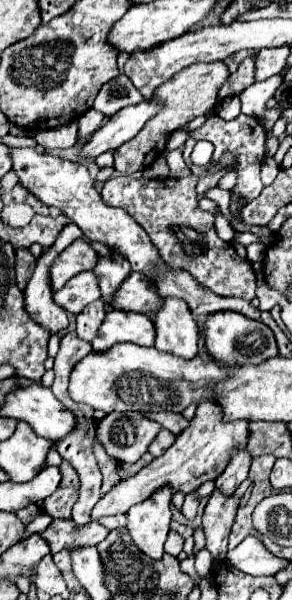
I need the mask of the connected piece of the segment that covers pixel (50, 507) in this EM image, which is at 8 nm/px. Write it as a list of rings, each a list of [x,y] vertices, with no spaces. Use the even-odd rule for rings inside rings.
[[[66,460],[60,464],[60,474],[62,482],[56,492],[44,500],[44,510],[52,518],[70,518],[70,510],[78,498],[78,476],[76,470],[66,464]]]

